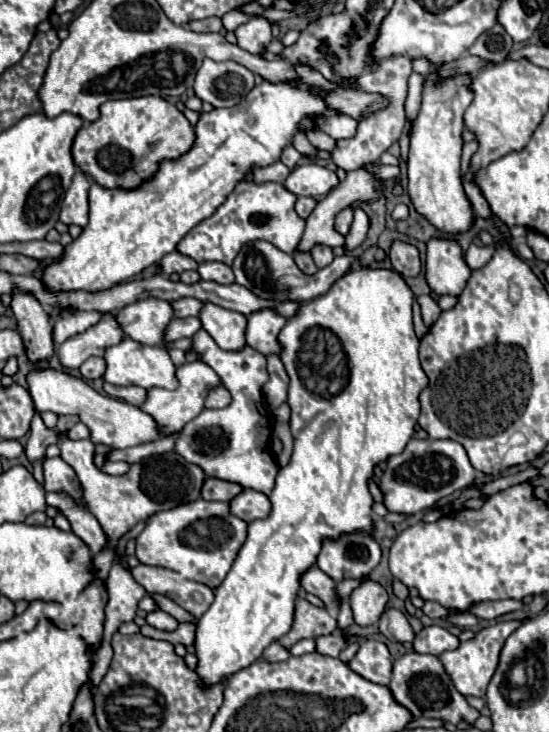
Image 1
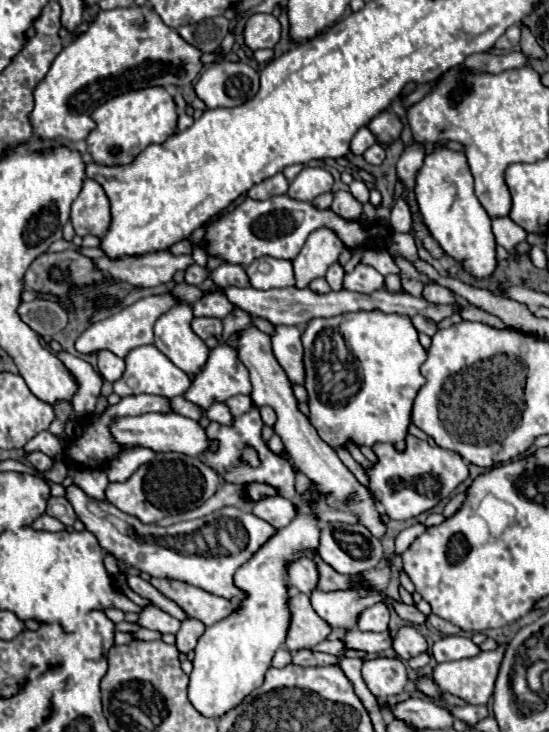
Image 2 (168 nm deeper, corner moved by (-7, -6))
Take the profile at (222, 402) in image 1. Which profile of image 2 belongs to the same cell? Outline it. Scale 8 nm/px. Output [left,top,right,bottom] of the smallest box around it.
[226,396,252,416]

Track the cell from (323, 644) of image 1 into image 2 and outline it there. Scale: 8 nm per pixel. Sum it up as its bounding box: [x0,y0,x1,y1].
[344,630,392,654]

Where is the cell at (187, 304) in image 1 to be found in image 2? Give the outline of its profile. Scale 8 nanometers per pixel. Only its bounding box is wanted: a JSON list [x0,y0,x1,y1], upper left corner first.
[192,288,234,318]

